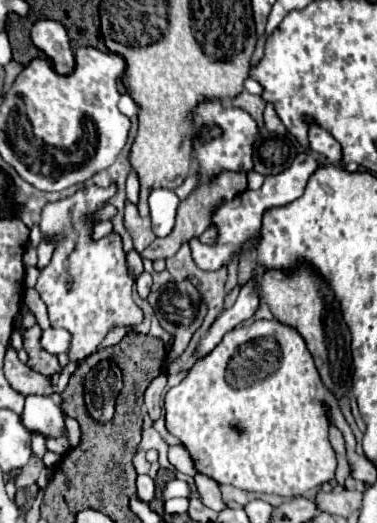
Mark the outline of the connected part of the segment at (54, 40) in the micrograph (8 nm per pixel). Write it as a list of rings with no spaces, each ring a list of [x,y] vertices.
[[[54,20],[36,22],[32,28],[32,42],[52,60],[58,74],[66,76],[74,72],[74,52],[62,24]]]

